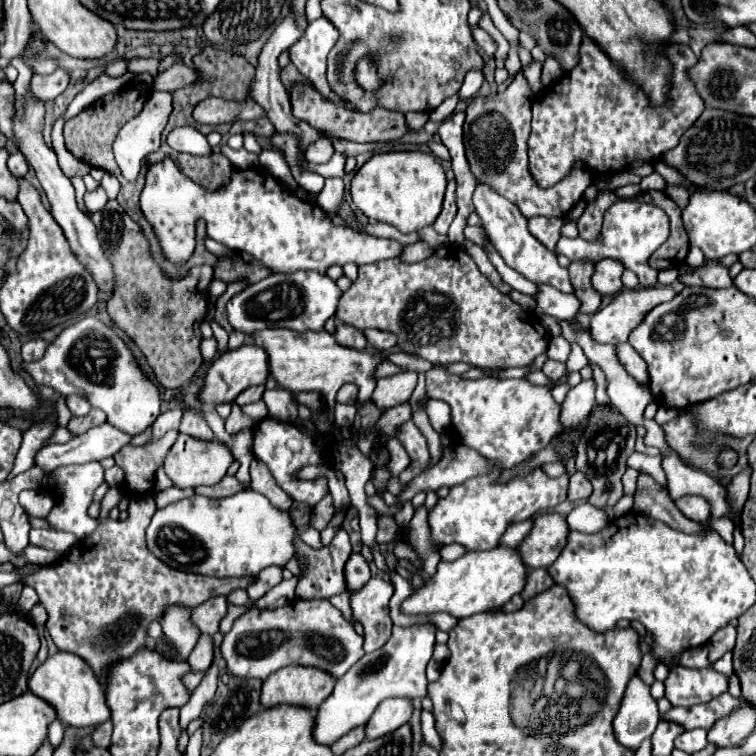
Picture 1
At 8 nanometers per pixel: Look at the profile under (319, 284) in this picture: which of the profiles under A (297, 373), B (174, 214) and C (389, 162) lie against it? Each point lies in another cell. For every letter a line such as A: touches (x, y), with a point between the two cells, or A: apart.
A: touches (287, 328)
B: touches (298, 270)
C: apart

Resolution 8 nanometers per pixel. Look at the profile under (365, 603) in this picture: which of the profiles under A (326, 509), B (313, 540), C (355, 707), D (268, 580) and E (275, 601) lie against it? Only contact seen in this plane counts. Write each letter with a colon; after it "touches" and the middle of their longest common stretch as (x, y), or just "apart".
A: apart
B: apart
C: touches (383, 645)
D: apart
E: apart

